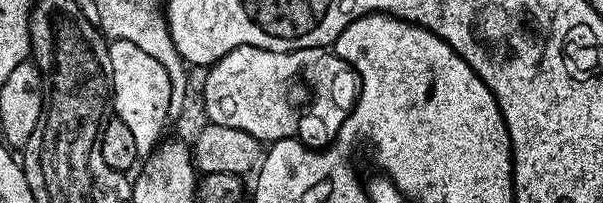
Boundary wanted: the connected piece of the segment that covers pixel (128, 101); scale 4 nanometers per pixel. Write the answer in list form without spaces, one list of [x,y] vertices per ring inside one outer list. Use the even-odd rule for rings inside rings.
[[[109,40],[112,57],[112,111],[132,132],[136,141],[136,153],[139,157],[152,154],[163,138],[162,130],[170,119],[172,101],[172,81],[164,73],[164,65],[155,61],[148,53],[136,49],[132,41]]]

